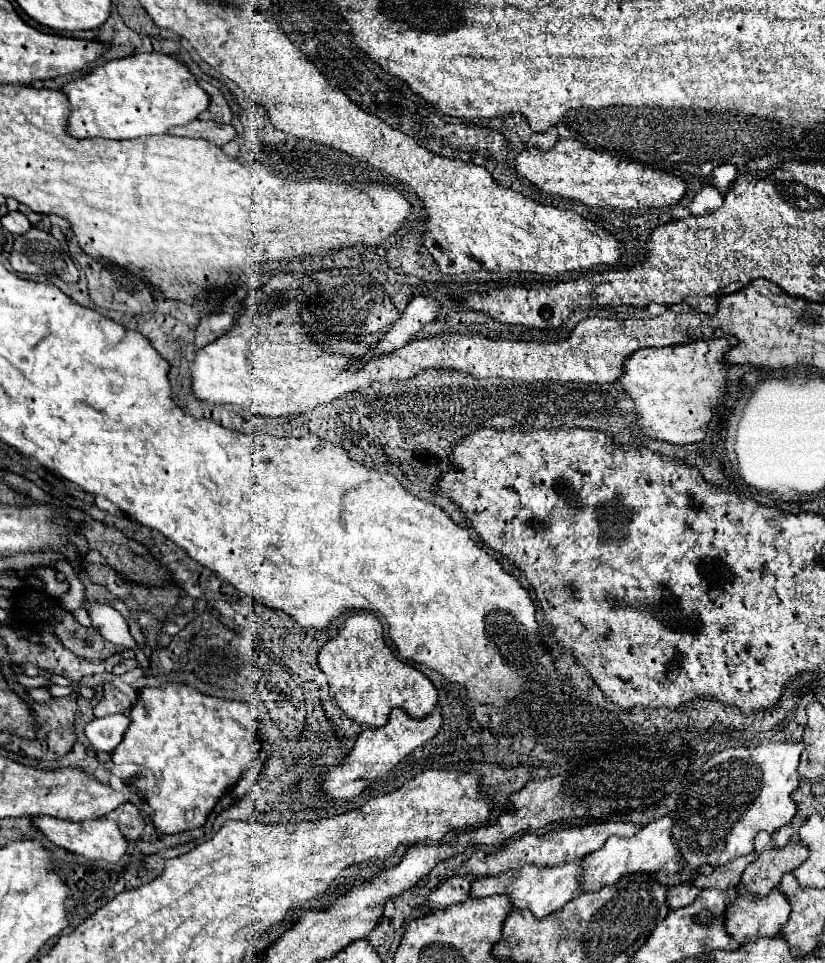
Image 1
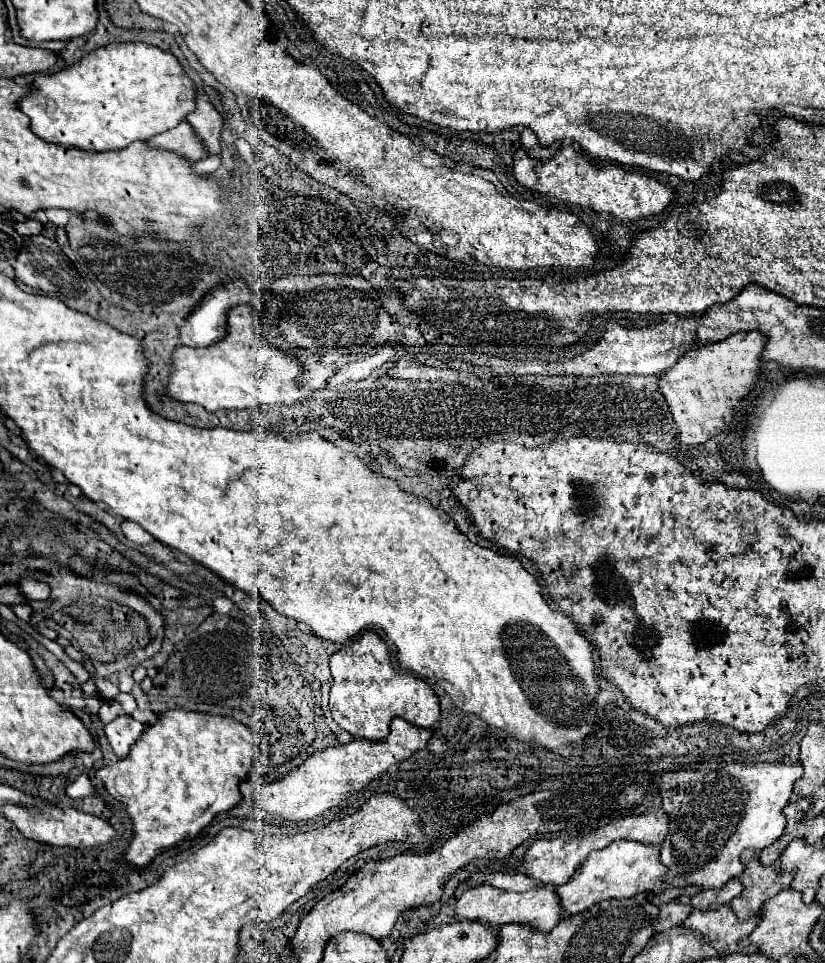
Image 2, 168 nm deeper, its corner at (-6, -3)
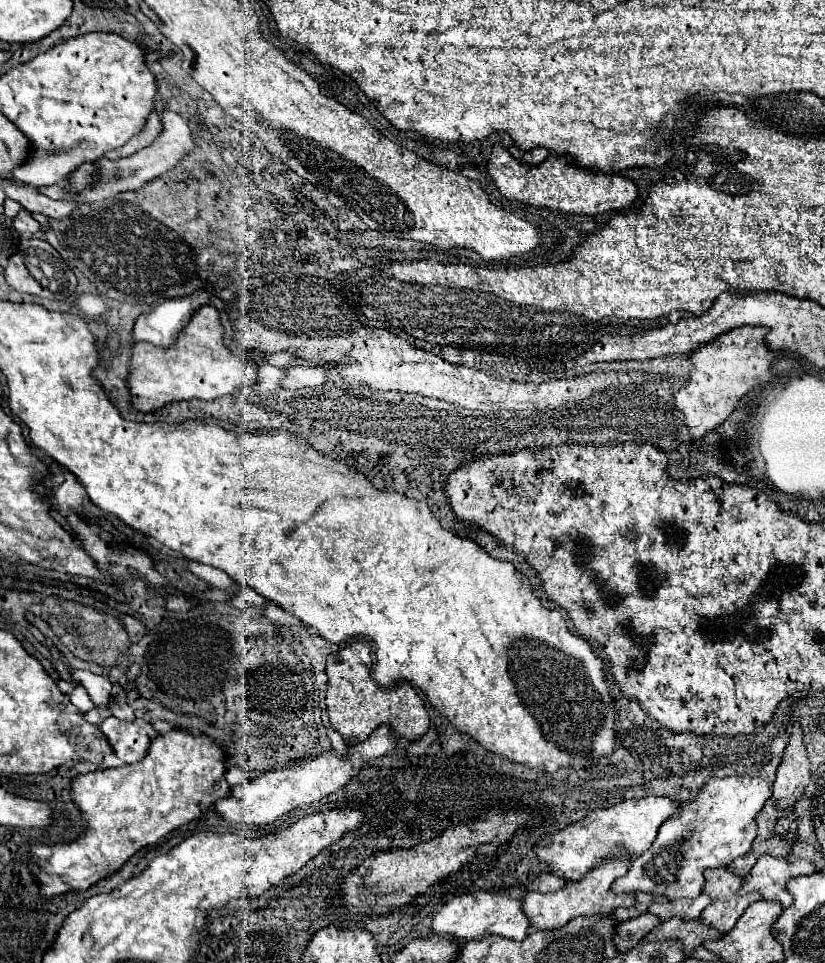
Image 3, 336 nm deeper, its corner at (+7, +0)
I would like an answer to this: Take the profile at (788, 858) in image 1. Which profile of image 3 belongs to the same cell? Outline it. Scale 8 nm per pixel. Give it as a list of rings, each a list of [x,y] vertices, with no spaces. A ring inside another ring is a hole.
[[[728,868],[706,870],[706,886],[704,892],[714,898],[714,902],[700,914],[702,922],[722,930],[722,934],[730,932],[742,912],[754,902],[754,896],[742,896],[740,888],[744,886],[744,878],[730,872]]]

